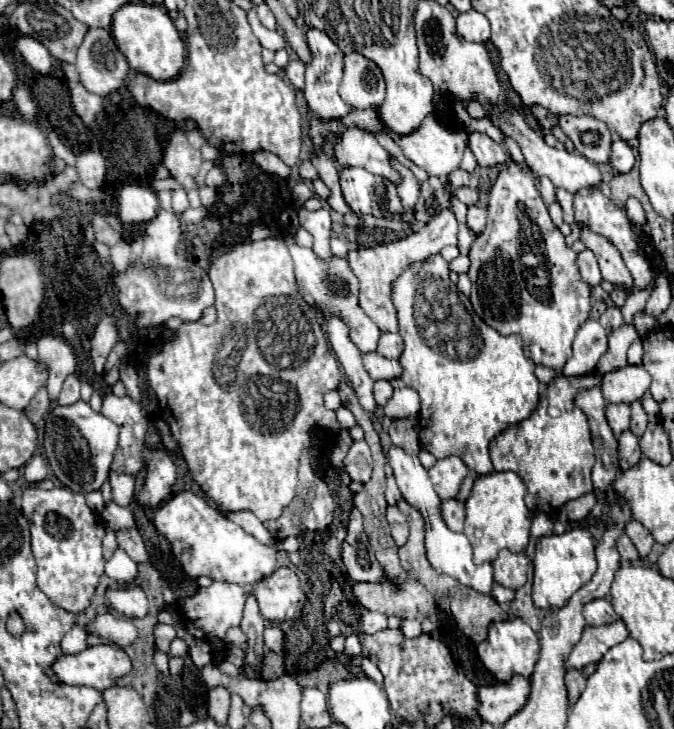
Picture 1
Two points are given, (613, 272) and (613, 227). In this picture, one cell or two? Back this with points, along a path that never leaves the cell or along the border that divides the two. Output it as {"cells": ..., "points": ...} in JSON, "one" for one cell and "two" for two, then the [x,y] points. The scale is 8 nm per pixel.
{"cells":"two","points":[[581,228],[585,227],[593,233],[600,234],[601,237],[606,238],[608,242],[616,246],[620,251],[624,264],[633,276],[635,291]]}

